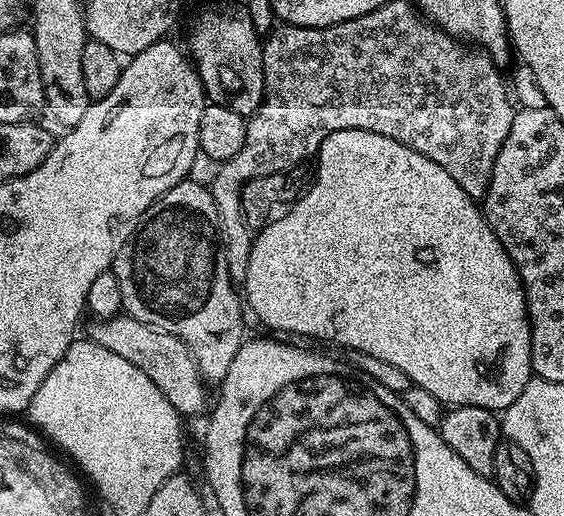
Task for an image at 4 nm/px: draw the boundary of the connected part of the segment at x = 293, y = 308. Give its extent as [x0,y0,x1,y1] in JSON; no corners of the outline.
[241,129,533,413]

